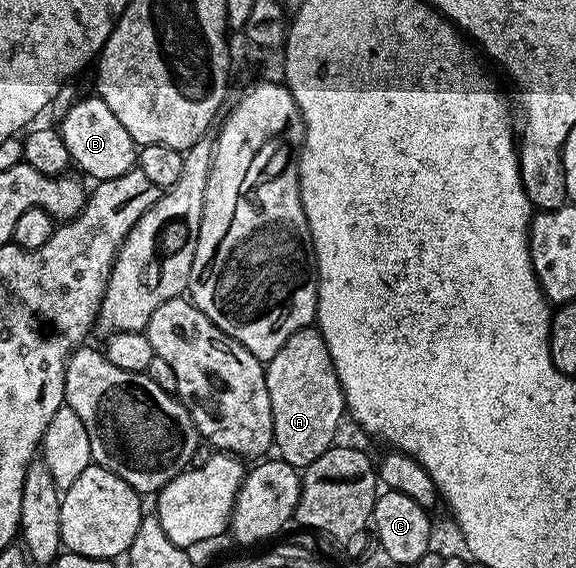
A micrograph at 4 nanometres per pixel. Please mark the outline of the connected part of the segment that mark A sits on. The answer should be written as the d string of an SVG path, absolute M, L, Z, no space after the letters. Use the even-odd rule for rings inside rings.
M309 326L290 334L282 350L267 361L264 377L270 394L275 451L280 451L277 452L279 459L297 470L308 468L310 462L322 458L322 454L337 443L336 431L340 428L340 419L346 416L344 391L319 327Z

